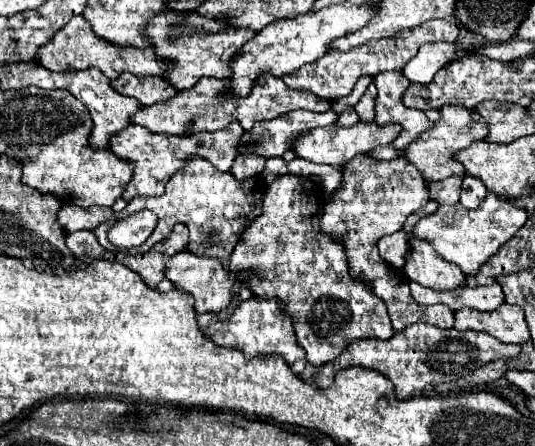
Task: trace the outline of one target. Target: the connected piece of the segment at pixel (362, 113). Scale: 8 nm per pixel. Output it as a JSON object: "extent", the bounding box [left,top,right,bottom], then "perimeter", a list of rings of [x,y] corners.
{"extent":[355,83,377,123],"perimeter":[[[371,83],[365,91],[365,95],[359,99],[355,105],[355,111],[361,119],[361,123],[373,123],[373,109],[375,109],[375,99],[377,99],[377,87]]]}

